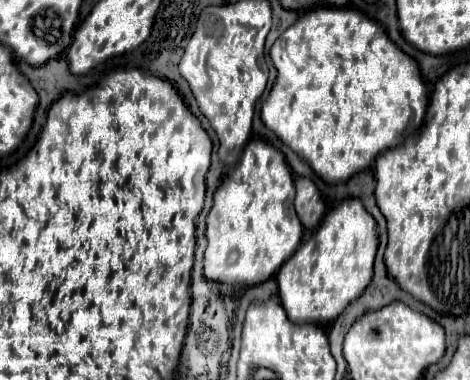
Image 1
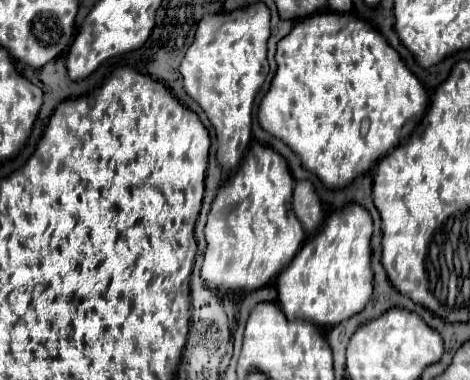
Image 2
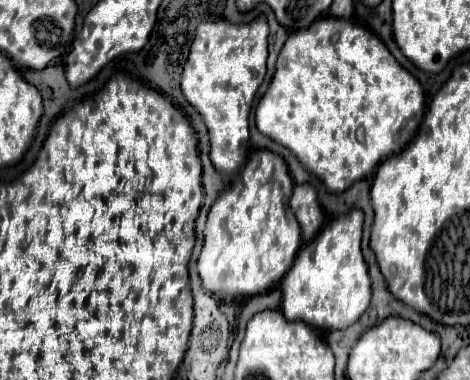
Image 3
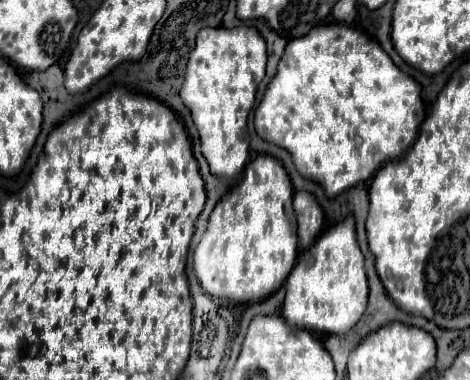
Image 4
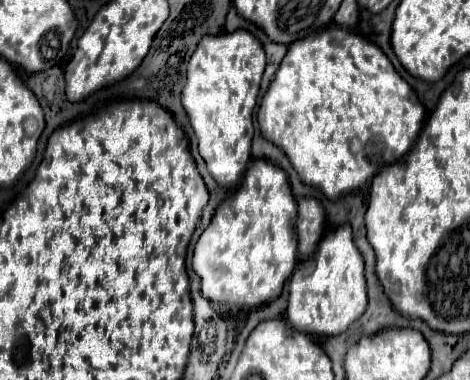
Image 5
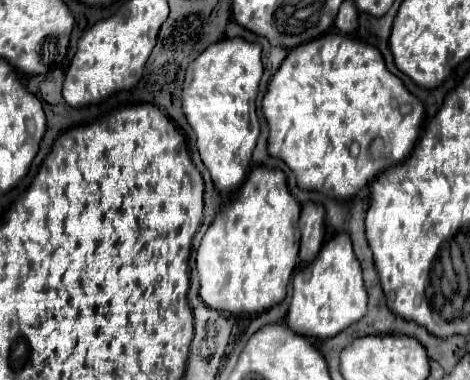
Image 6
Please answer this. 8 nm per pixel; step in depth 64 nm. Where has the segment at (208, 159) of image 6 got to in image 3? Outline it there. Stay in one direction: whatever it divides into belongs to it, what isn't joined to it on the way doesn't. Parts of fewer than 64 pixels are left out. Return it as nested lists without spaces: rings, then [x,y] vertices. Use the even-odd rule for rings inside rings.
[[[258,18],[250,24],[230,24],[226,20],[202,22],[196,28],[192,50],[182,72],[182,94],[198,110],[198,114],[206,124],[210,160],[216,172],[234,174],[244,166],[244,160],[248,156],[248,116],[250,116],[256,90],[262,84],[266,74],[266,56],[268,56],[266,38],[268,38],[268,26],[264,18]]]

